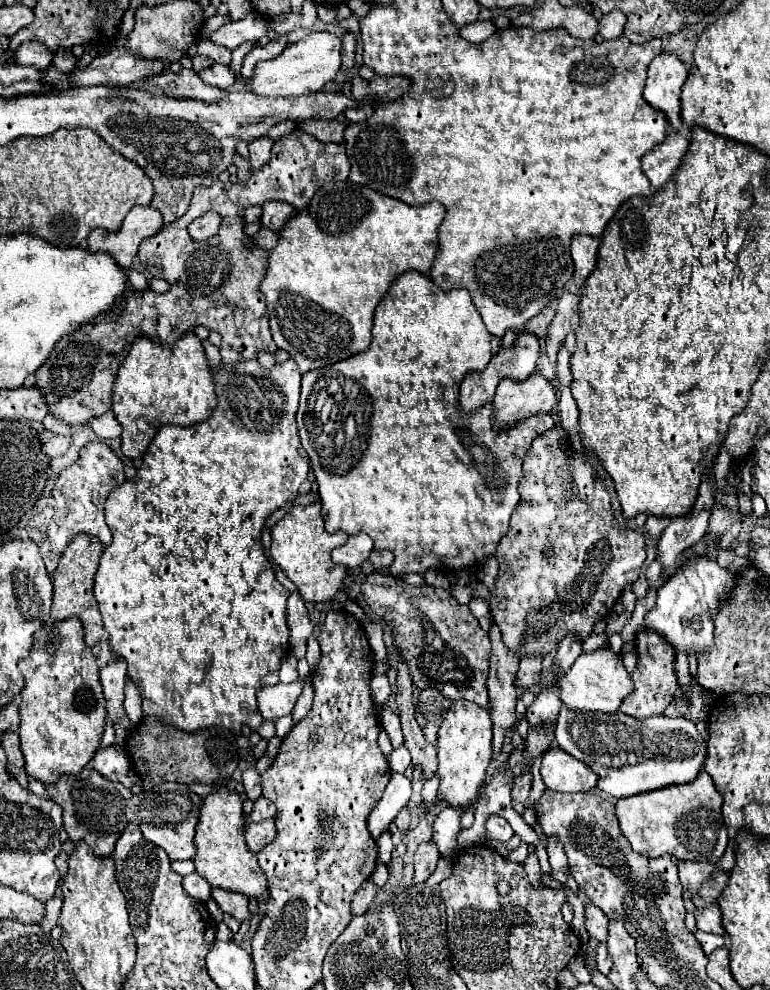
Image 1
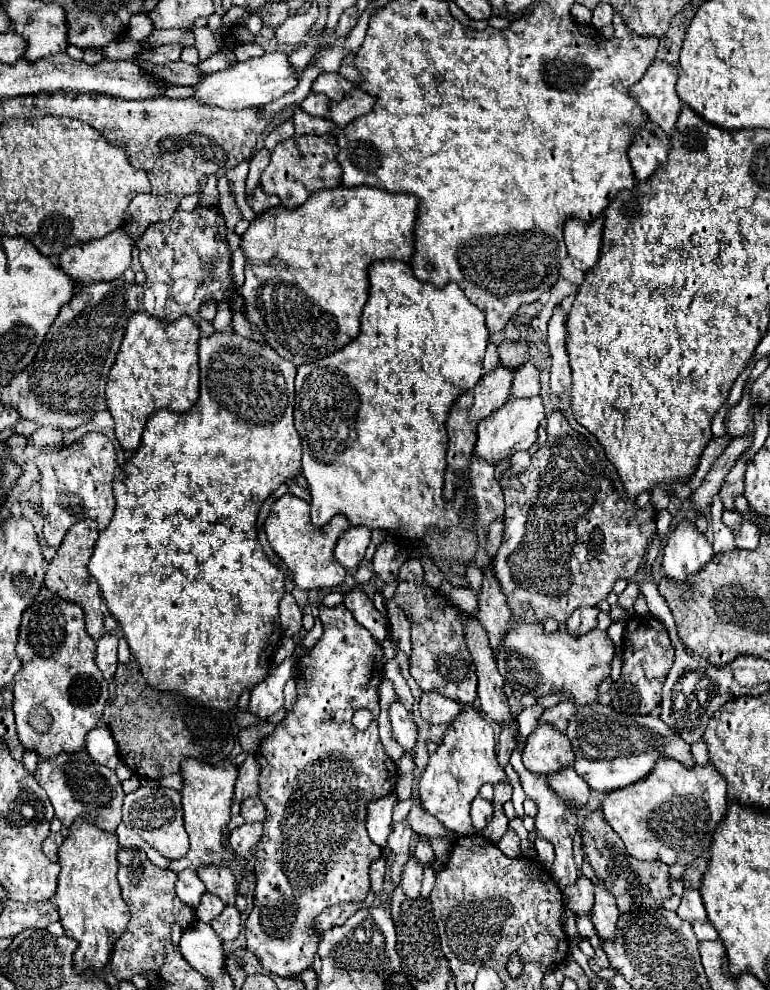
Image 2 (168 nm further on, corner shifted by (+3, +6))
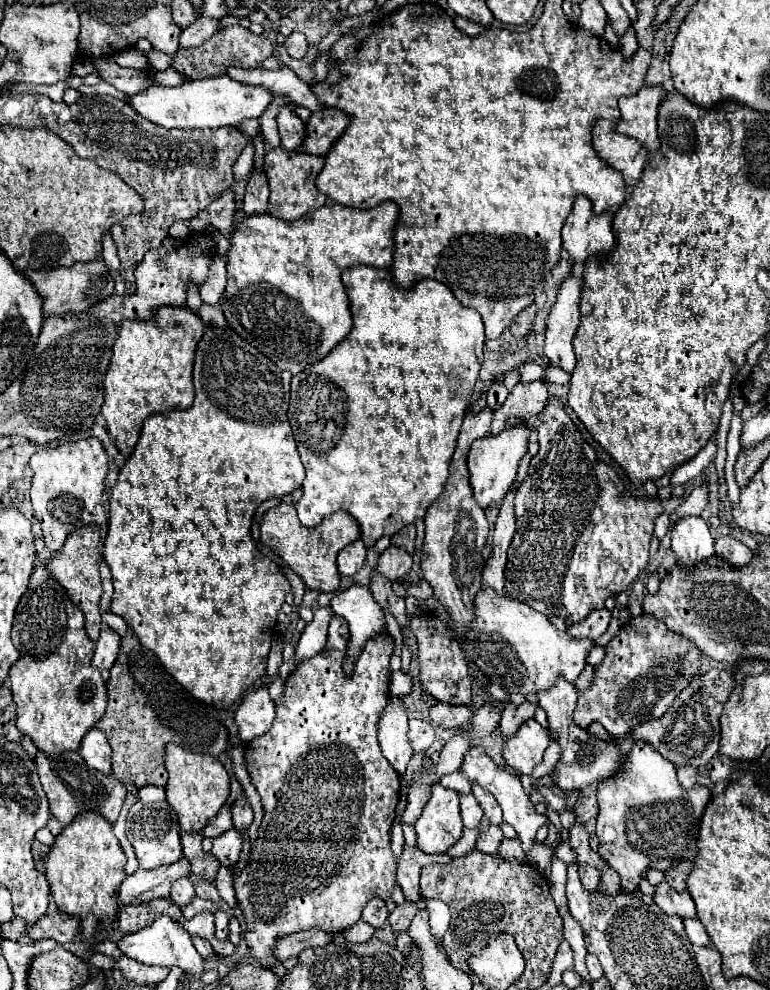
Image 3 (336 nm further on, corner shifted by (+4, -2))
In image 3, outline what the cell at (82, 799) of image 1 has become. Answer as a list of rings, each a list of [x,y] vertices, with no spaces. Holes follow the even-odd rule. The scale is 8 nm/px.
[[[38,751],[34,761],[36,761],[36,767],[38,767],[42,789],[48,797],[48,803],[50,803],[50,813],[62,825],[68,825],[80,811],[92,809],[92,807],[98,807],[98,811],[110,823],[116,823],[116,819],[120,815],[120,809],[124,805],[126,793],[128,793],[126,785],[122,781],[118,781],[112,775],[102,775],[96,769],[88,767],[86,761],[76,751],[64,751],[64,753],[54,753],[54,755]]]

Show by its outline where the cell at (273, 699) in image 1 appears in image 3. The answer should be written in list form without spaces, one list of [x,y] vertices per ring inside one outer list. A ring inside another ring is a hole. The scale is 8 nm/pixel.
[[[266,687],[254,689],[246,693],[240,707],[234,713],[234,721],[238,725],[238,737],[242,743],[252,741],[254,737],[270,731],[270,725],[274,721],[274,701],[268,695]]]

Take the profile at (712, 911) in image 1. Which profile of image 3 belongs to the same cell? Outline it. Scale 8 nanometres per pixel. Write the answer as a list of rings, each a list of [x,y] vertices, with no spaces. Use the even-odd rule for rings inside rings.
[[[662,881],[660,885],[656,885],[654,889],[654,903],[666,913],[666,915],[678,915],[678,917],[696,917],[696,905],[690,897],[688,891],[674,891],[670,885],[666,885],[666,881]]]

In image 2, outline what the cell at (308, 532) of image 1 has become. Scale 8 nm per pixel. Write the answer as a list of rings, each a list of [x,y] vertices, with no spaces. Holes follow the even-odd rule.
[[[287,493],[273,505],[269,517],[265,519],[265,533],[271,549],[287,565],[293,581],[299,589],[333,589],[339,587],[345,579],[345,569],[335,561],[333,547],[343,531],[347,531],[349,521],[343,515],[336,515],[331,523],[323,527],[311,525],[309,503]]]

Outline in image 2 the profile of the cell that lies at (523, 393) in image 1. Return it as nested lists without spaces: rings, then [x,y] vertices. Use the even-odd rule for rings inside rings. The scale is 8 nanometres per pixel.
[[[527,397],[527,399],[509,399],[501,409],[491,413],[491,417],[485,417],[477,425],[477,443],[475,453],[491,463],[499,463],[503,457],[529,449],[537,441],[537,427],[541,419],[545,417],[543,411],[543,399],[541,397]]]

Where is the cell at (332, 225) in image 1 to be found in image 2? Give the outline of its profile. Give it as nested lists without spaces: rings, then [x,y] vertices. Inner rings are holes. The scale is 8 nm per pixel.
[[[335,187],[335,189],[321,189],[319,193],[313,193],[303,205],[295,207],[295,209],[285,209],[285,207],[273,207],[267,209],[267,213],[259,215],[249,229],[243,235],[241,247],[245,251],[245,283],[241,289],[241,295],[245,299],[245,313],[247,319],[265,335],[265,341],[287,361],[293,361],[297,367],[303,363],[311,363],[317,359],[323,359],[335,351],[339,351],[341,347],[345,347],[347,343],[351,343],[355,337],[359,337],[361,333],[361,311],[365,307],[365,301],[369,297],[369,267],[375,261],[381,259],[397,259],[397,261],[405,261],[409,263],[413,253],[415,253],[415,221],[417,221],[417,205],[419,199],[413,195],[405,195],[405,193],[389,193],[385,189],[375,189],[375,187]]]

